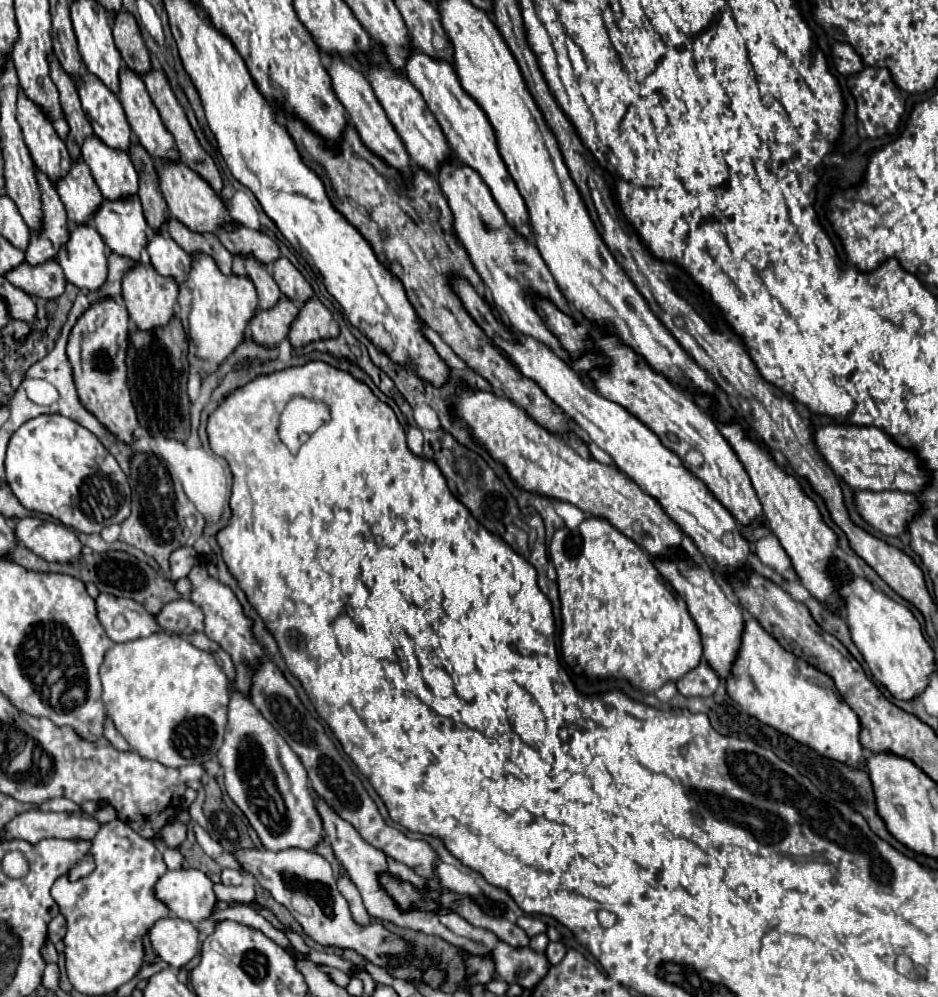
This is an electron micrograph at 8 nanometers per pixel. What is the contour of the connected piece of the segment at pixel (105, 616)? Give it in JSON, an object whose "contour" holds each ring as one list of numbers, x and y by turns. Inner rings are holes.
{"contour":[[100,593,96,597,96,611,106,635,116,643,148,637,152,633,162,631,154,621,154,615,146,613,142,605,126,597]]}

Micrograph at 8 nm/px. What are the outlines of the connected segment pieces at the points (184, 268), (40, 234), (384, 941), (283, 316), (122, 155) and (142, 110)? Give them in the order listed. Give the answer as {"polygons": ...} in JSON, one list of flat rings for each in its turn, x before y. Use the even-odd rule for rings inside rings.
{"polygons":[[[152,233,146,245,146,253,150,255,150,261,158,273,172,275,176,283,186,279,186,273,190,271,190,255,166,233]],[[36,167,36,181,40,187,42,201,42,229,30,231,30,245,26,247,26,261,30,265,38,265,38,261,46,261,56,257,62,241,66,241,66,211,54,189,54,183]],[[246,849,246,853,236,853,238,861,242,863,242,867,254,875,258,879,258,883,272,893,272,897,282,903,284,907,288,907,288,911,296,917,296,921,302,925,302,929,316,941,322,945,334,945,340,949,354,949,358,951,362,957,366,957,368,961,382,965,382,961,386,961,388,955,402,955,408,957,408,943,398,937,396,933,388,931,382,925,368,925,368,927,360,927,354,925,350,909,346,899,342,897,342,893,336,887,336,879,332,873,330,863,310,851,304,849,284,849,284,851,268,851,268,849],[296,897,300,897,300,903,306,903,306,907,310,911,300,913,298,905,296,905]],[[282,295,272,309,256,309,250,321,252,339,262,345,276,347,288,335,290,323,294,321,296,315,298,305,286,295]],[[90,135,82,145,82,157,106,199,138,193,138,175,126,151,112,149,100,137]],[[122,67,118,73,120,79,120,91,118,91,118,99,124,107,126,119,130,123,132,133,136,135,138,143,154,157,154,159,162,159,162,157,174,157,178,159,178,151,174,149,174,137,170,137,170,133,166,131,166,127,162,125,162,119,158,117,158,109,154,109,154,103,150,101,150,95,146,93,146,85,142,85,142,77,138,73,134,73,128,67]]]}

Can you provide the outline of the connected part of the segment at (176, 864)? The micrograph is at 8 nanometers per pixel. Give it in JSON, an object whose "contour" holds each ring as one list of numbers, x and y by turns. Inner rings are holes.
{"contour":[[164,849,162,855,164,855,164,861,166,861,168,869,182,869,182,867,186,867,184,855,178,849]]}

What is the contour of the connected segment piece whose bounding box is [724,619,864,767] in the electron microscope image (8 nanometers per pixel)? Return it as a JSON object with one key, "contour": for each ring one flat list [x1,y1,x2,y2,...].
{"contour":[[756,619,744,621,740,649,732,663,730,677,724,683,728,695,740,703,748,715,804,745,810,745,824,757,862,767,864,755,858,741,860,721,848,703,836,693,834,681,804,659,782,649,782,645,766,633]]}

